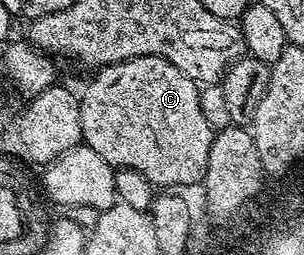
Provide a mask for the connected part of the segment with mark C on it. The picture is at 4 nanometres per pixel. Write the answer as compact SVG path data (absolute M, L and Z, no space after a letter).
M138 56L98 69L79 96L83 144L97 150L105 162L118 169L131 169L143 175L159 190L178 190L184 184L202 181L207 164L213 159L213 129L201 114L200 85L177 70L173 62L160 56Z

